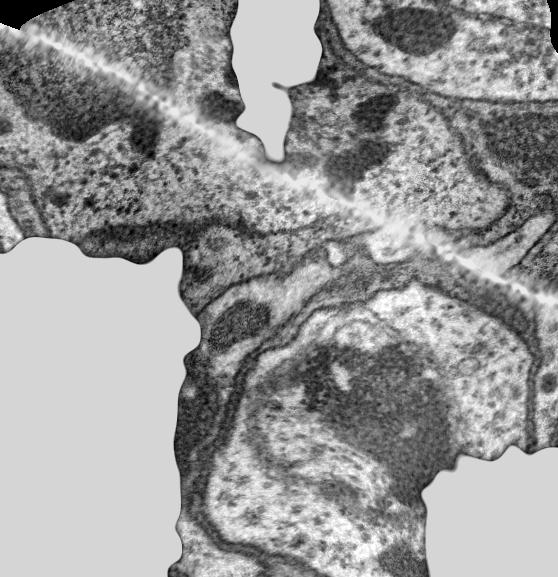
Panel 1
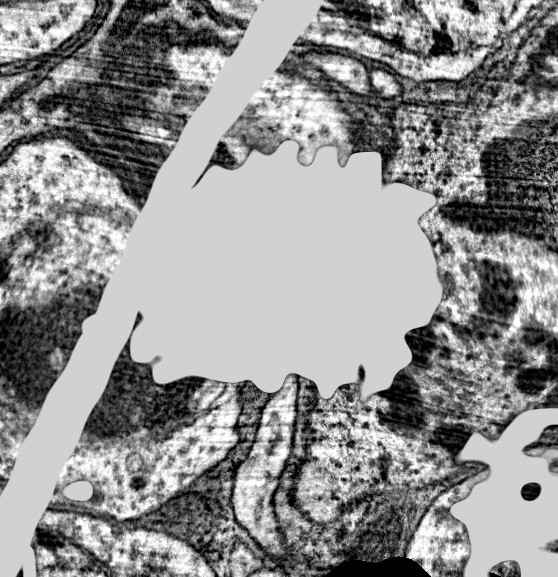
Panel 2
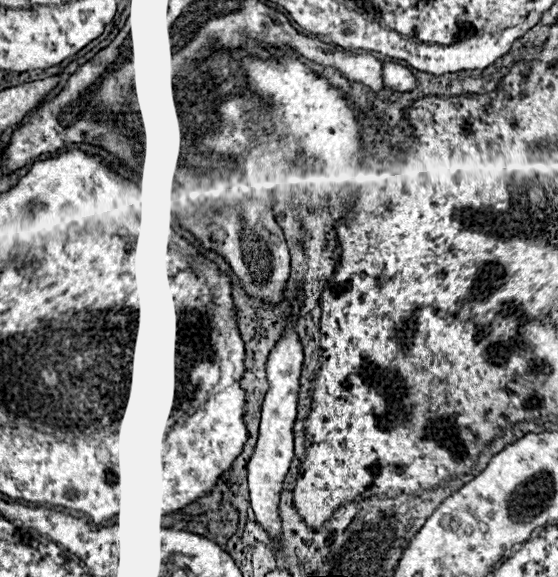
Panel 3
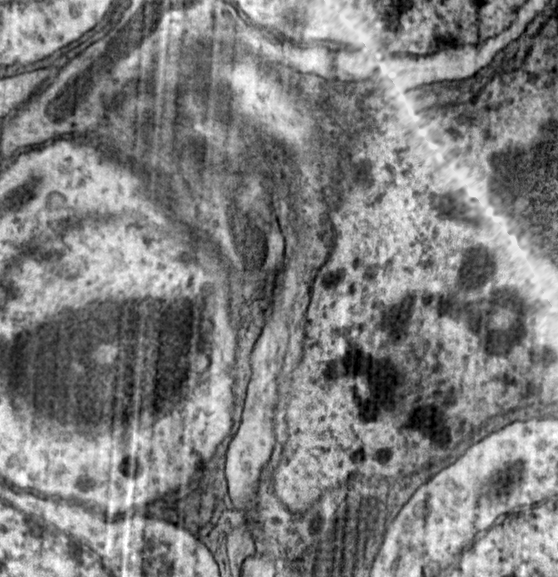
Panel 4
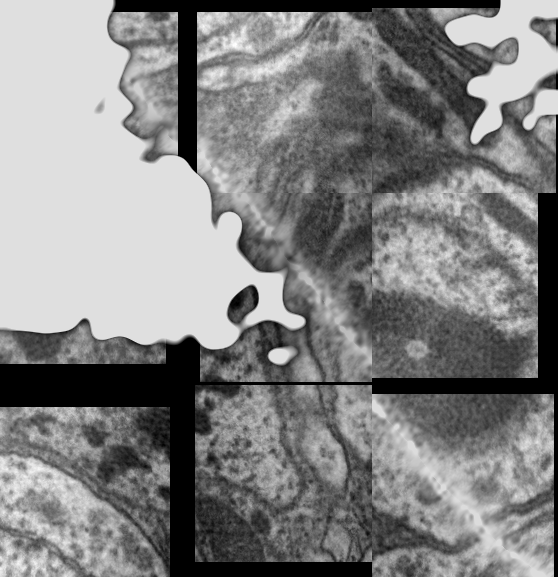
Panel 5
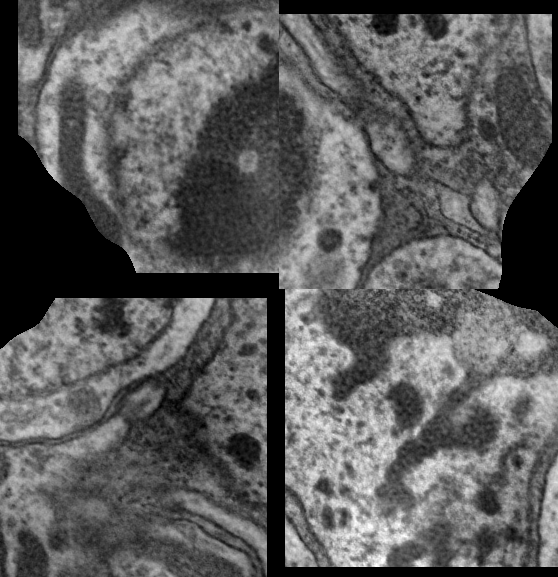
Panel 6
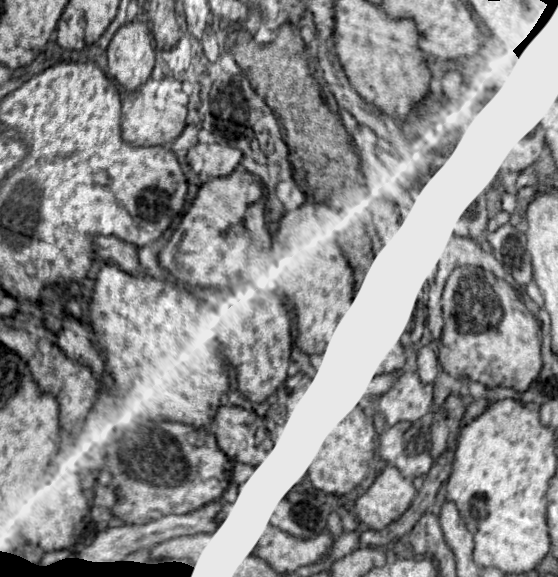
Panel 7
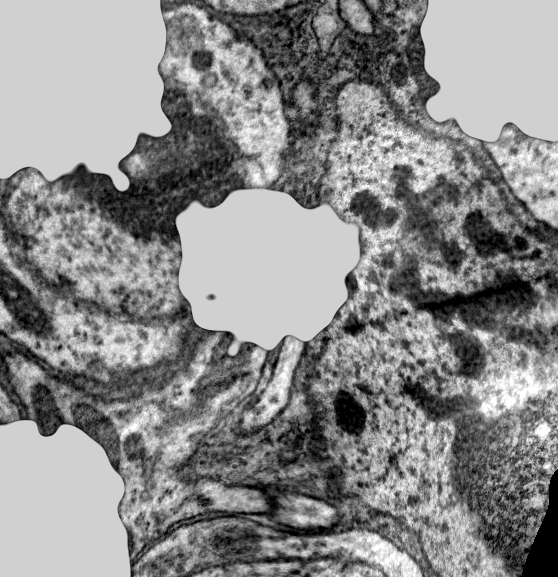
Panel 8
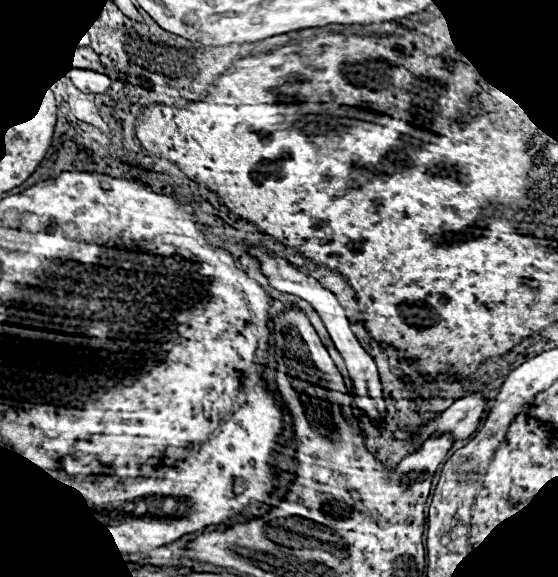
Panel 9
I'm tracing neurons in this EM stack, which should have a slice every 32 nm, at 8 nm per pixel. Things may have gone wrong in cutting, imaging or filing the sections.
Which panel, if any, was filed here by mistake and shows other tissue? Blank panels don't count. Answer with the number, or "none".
7

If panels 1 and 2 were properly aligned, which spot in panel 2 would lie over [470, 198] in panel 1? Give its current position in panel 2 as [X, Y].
[333, 489]

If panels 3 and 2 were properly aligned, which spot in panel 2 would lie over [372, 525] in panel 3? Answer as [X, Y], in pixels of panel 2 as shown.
[383, 517]

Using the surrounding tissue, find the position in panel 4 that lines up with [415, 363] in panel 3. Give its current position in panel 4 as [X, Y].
[407, 352]

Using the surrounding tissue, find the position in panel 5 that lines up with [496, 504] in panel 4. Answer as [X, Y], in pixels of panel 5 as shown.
[55, 532]

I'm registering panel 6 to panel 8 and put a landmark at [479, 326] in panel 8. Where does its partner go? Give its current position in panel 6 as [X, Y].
[432, 420]

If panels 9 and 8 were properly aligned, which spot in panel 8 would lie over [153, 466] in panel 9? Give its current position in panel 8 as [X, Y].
[52, 280]

